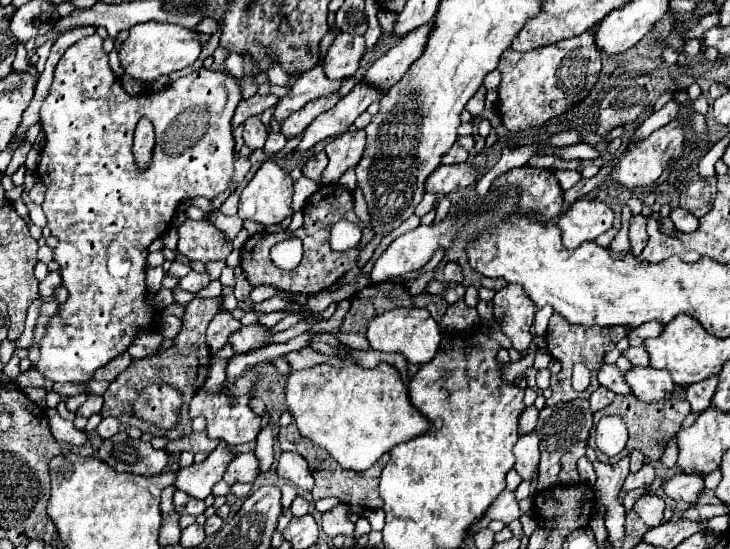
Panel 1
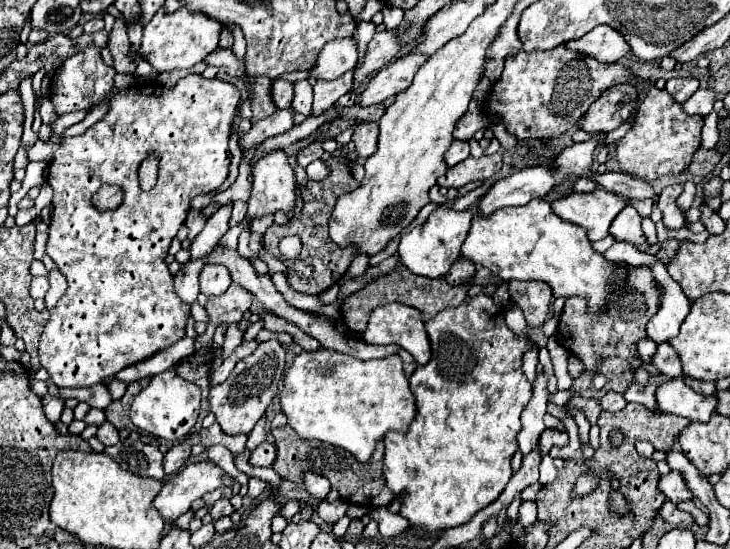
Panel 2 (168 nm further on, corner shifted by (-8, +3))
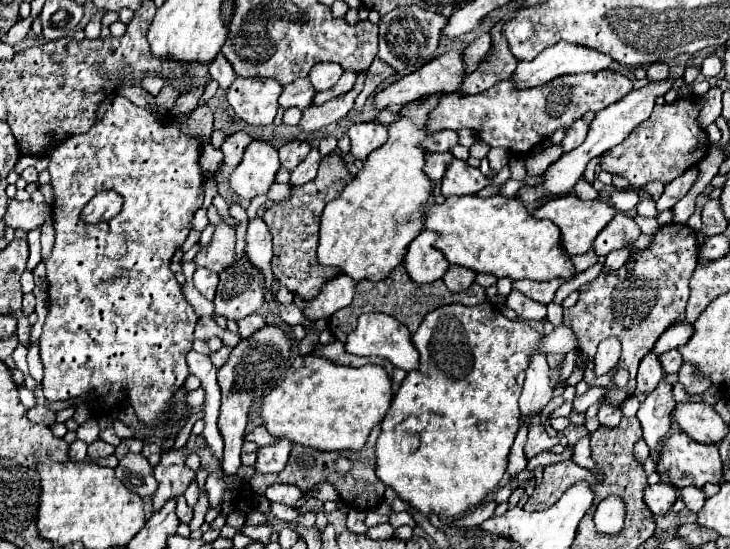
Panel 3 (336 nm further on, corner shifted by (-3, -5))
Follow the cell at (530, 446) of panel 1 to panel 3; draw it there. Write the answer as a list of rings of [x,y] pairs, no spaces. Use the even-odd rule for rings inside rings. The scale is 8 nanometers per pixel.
[[[535,352],[529,358],[529,366],[525,370],[525,384],[523,384],[523,394],[519,398],[521,414],[529,422],[531,416],[547,406],[547,402],[553,398],[553,390],[549,384],[549,364],[545,360],[543,352]]]

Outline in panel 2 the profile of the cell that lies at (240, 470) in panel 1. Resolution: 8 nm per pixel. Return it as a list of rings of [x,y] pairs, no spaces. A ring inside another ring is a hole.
[[[268,440],[262,442],[262,444],[250,454],[250,464],[252,464],[252,466],[264,466],[264,468],[268,468],[268,466],[272,466],[274,460],[276,460],[276,448],[274,448],[274,444],[270,444]]]

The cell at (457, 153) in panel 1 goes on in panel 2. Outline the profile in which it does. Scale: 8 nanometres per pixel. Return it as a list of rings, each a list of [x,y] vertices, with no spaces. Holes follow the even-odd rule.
[[[454,140],[454,144],[450,146],[450,150],[446,152],[446,164],[448,166],[456,166],[458,162],[466,160],[470,156],[470,146],[466,140]]]

